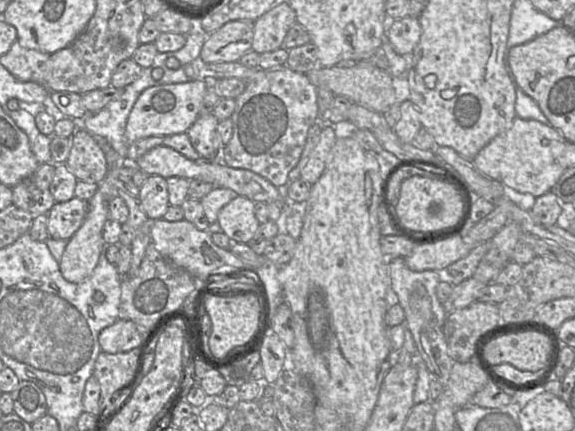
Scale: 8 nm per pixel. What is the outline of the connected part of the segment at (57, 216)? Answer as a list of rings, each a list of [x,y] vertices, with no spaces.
[[[77,197],[67,202],[56,202],[47,213],[49,237],[69,240],[82,225],[87,211],[88,201]]]

